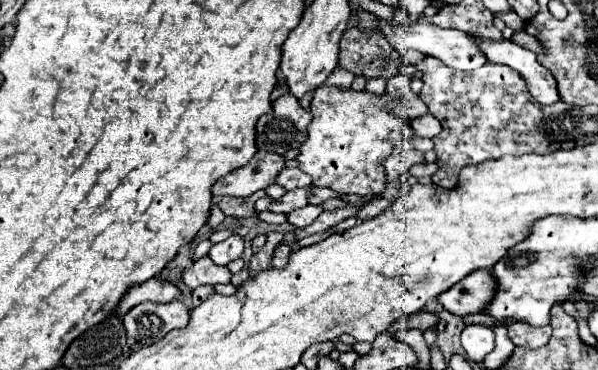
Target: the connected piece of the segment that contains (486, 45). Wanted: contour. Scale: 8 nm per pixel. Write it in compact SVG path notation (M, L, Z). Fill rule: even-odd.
M469 33L469 39L481 47L481 53L487 57L487 61L507 65L515 69L529 87L529 93L541 103L541 105L551 105L559 101L557 93L557 83L555 77L549 69L545 69L539 61L537 55L527 51L525 47L517 45L511 39L483 39L477 35Z

